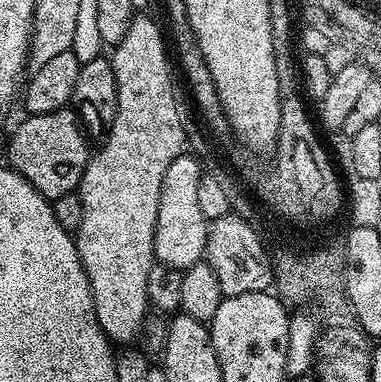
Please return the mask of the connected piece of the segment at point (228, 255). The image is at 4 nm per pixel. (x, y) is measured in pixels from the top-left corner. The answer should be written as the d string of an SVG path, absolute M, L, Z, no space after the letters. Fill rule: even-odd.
M231 211L220 219L209 222L206 230L204 260L216 271L216 279L220 279L223 297L264 293L275 284L271 254L262 246L257 231L249 223L247 218L239 217Z

